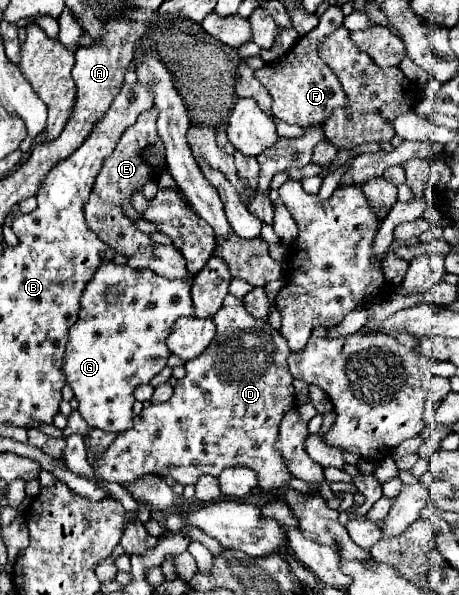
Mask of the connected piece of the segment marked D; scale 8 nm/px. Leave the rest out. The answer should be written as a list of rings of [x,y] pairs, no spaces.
[[[232,294],[224,298],[222,308],[216,312],[212,320],[218,330],[216,340],[212,340],[212,344],[198,358],[192,358],[184,364],[186,376],[174,386],[174,394],[168,402],[144,408],[138,418],[134,416],[132,428],[120,432],[116,440],[108,446],[108,450],[94,460],[94,476],[98,480],[120,484],[120,480],[132,480],[132,476],[156,474],[170,476],[180,484],[196,484],[202,474],[220,476],[220,472],[226,468],[250,468],[258,476],[256,490],[264,494],[272,494],[276,490],[274,498],[288,504],[288,508],[292,510],[304,532],[308,532],[308,536],[316,536],[316,540],[334,548],[338,548],[336,540],[340,540],[342,556],[354,560],[368,560],[370,554],[350,540],[346,528],[338,522],[338,510],[330,510],[320,494],[302,494],[298,490],[284,488],[292,480],[292,474],[286,468],[282,452],[274,446],[278,442],[280,420],[286,408],[294,406],[294,378],[288,372],[286,364],[286,358],[290,354],[286,340],[266,320],[250,316],[244,308],[242,298],[236,298]]]

